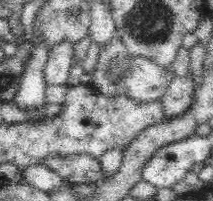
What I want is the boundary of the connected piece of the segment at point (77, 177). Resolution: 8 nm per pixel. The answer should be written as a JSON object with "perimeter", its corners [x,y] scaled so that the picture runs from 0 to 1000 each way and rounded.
{"perimeter":[[[338,771],[329,781],[225,781],[207,801],[221,826],[263,856],[277,881],[300,886],[329,920],[338,915],[451,915],[484,891],[465,791],[423,771]]]}

